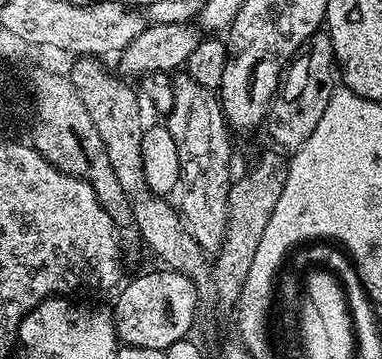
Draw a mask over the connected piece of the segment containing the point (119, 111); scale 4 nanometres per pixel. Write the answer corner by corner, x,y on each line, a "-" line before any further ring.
83,56
73,62
75,64
68,69
68,75
74,89
80,94
80,102
84,102
84,110
88,110
88,118
92,118
92,126
96,126
104,141
104,150
108,150
108,162
112,162
112,171
116,178
120,178
120,187
134,205
134,227
138,229
141,243
145,247
147,244
166,263
163,265
169,271
184,274
195,286
209,285
212,280
212,264
208,253
198,245
196,238
192,238
192,234
188,234
177,207
167,197
155,196
148,182
144,182
144,162
140,159
140,142
144,131
143,105
140,103
139,93
135,89
133,92
126,85
129,83
125,79
117,75
110,76
101,59

